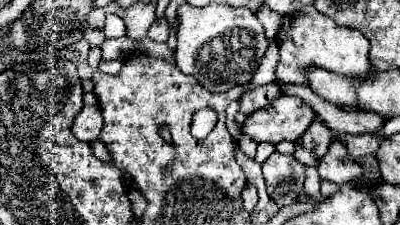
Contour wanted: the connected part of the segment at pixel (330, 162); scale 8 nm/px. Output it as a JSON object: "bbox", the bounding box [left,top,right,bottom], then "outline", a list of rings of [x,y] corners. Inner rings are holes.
{"bbox":[318,142,362,184],"outline":[[[340,142],[330,144],[322,164],[318,164],[318,174],[322,180],[332,180],[336,184],[344,184],[362,174],[362,166],[356,162],[350,162],[350,158],[346,158],[348,154],[344,150],[346,148]]]}

